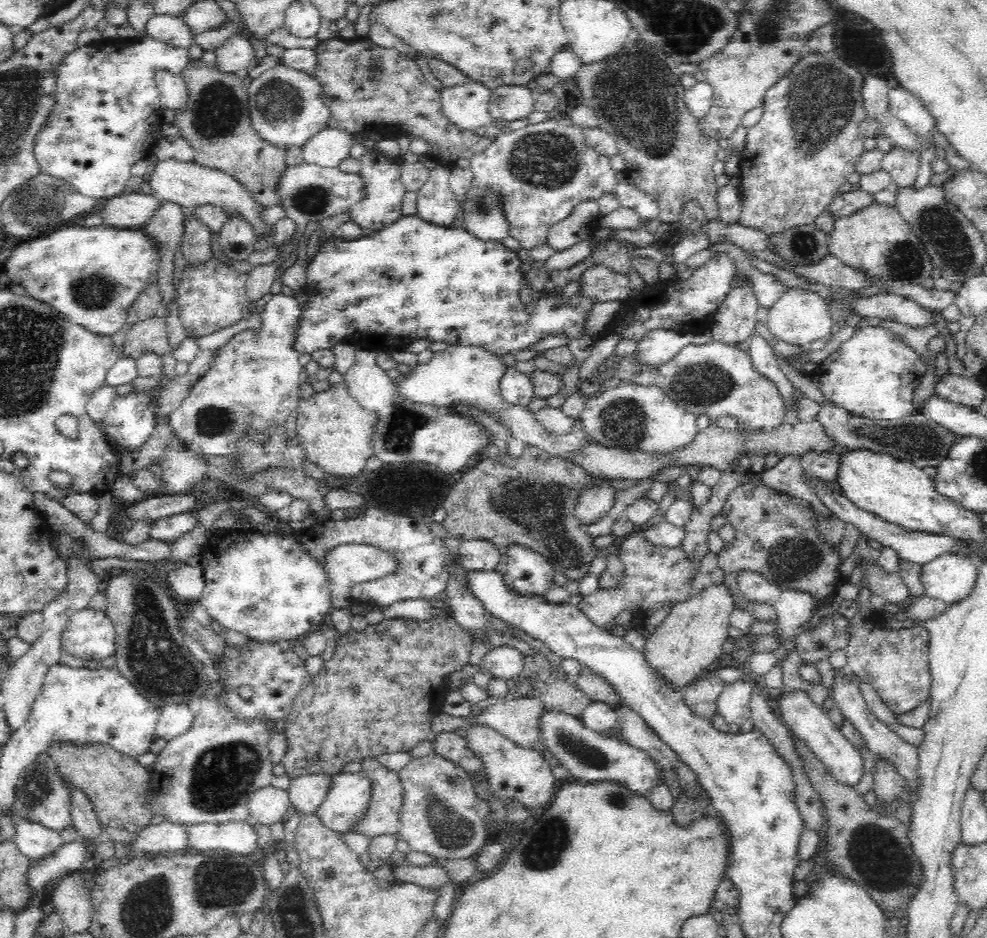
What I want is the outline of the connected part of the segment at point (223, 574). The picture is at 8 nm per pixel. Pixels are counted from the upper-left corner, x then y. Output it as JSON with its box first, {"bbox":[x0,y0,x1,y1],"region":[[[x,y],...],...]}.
{"bbox":[197,528,332,644],"region":[[[234,528],[219,538],[211,538],[206,543],[204,550],[200,553],[201,562],[200,565],[203,568],[203,573],[205,576],[205,590],[202,592],[201,596],[198,598],[197,602],[204,607],[204,610],[214,619],[220,626],[224,626],[226,630],[232,630],[234,633],[244,634],[248,636],[249,641],[254,641],[256,643],[272,644],[275,642],[285,641],[295,641],[301,639],[308,632],[322,628],[325,624],[327,615],[331,610],[331,592],[332,587],[329,585],[329,580],[327,580],[322,567],[316,563],[316,561],[308,554],[304,553],[294,536],[288,538],[276,537],[272,533],[263,534],[263,532],[258,532],[255,528]]]}

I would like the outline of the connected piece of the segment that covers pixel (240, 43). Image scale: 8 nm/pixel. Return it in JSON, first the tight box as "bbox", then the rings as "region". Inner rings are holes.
{"bbox":[215,34,256,74],"region":[[[228,34],[215,50],[215,66],[220,72],[244,74],[256,56],[250,41],[242,34]]]}

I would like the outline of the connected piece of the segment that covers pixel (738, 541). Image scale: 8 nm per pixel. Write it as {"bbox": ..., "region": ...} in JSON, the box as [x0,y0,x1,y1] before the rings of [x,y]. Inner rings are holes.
{"bbox":[717,479,841,606],"region":[[[761,479],[739,486],[730,491],[721,514],[733,524],[735,536],[732,542],[724,543],[718,555],[717,567],[724,574],[736,574],[740,570],[753,570],[763,573],[768,581],[781,588],[808,594],[814,606],[820,606],[829,596],[837,592],[840,579],[838,567],[841,564],[839,547],[828,542],[816,528],[816,513],[810,502],[803,498],[790,496],[770,488]]]}

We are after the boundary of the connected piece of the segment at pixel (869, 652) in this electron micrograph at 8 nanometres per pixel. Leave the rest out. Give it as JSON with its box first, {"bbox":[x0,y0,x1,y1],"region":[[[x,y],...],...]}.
{"bbox":[834,589,930,716],"region":[[[864,589],[856,598],[863,604],[864,610],[853,619],[849,619],[853,624],[853,629],[850,642],[844,650],[846,664],[842,668],[834,669],[835,683],[852,681],[858,684],[868,684],[892,712],[898,716],[903,715],[918,708],[928,699],[928,688],[930,688],[927,657],[929,634],[920,624],[897,631],[876,627],[869,632],[865,629],[867,622],[865,611],[869,606],[869,596],[870,591]]]}

